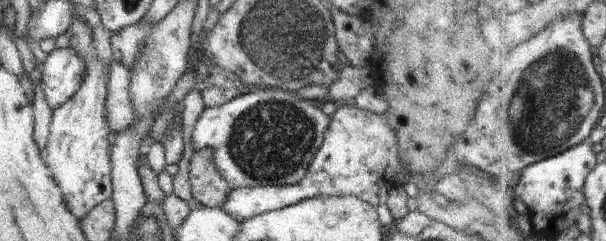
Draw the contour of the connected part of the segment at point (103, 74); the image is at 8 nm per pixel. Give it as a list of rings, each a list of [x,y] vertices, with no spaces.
[[[78,17],[67,29],[72,51],[84,61],[86,73],[80,89],[52,111],[49,137],[45,148],[40,149],[50,175],[62,189],[62,197],[72,215],[79,219],[92,211],[98,203],[112,195],[110,125],[106,121],[106,87],[110,74],[108,67],[98,59],[92,43],[92,29]]]

